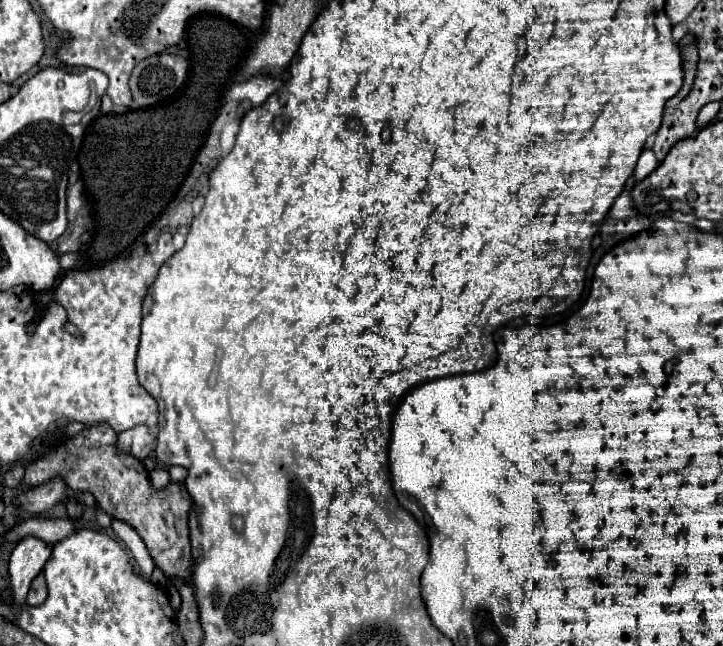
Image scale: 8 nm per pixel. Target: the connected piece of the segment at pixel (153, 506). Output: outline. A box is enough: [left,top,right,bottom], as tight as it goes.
[25,424,193,584]

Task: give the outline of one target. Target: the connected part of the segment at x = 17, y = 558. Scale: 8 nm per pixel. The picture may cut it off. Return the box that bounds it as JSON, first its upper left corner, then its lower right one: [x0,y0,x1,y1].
[9,536,53,606]

